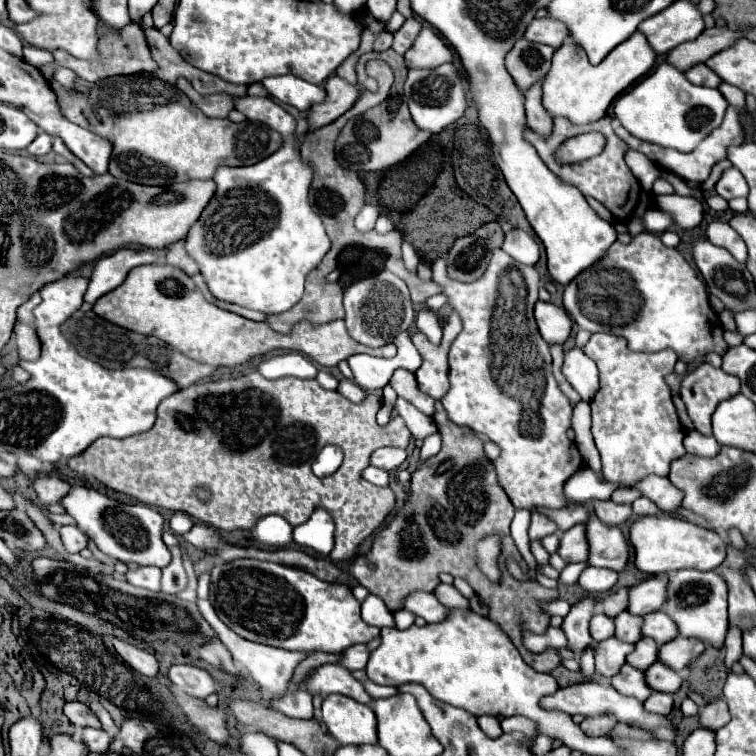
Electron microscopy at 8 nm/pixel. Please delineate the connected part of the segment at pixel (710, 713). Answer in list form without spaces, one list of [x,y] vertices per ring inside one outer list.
[[[714,699],[710,701],[704,709],[700,709],[700,725],[706,729],[720,729],[730,721],[728,705],[724,699]]]

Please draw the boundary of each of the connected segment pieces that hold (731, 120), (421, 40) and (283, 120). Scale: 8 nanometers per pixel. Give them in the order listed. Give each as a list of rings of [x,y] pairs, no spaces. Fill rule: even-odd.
[[[728,107],[728,111],[726,111],[726,117],[724,117],[724,121],[722,121],[722,125],[720,127],[716,127],[692,153],[680,153],[680,151],[676,151],[676,149],[664,149],[664,147],[658,147],[658,145],[654,145],[654,143],[648,143],[648,141],[642,141],[642,139],[636,139],[634,135],[630,135],[622,125],[620,125],[620,121],[618,119],[614,119],[614,123],[612,123],[612,127],[614,127],[614,131],[616,131],[616,135],[620,137],[620,139],[624,139],[628,145],[630,145],[630,149],[636,149],[636,151],[640,151],[640,153],[644,153],[648,159],[652,159],[660,169],[666,169],[666,171],[672,171],[672,173],[676,173],[678,177],[682,177],[684,181],[696,181],[696,183],[704,183],[706,179],[708,179],[708,175],[710,175],[710,171],[712,171],[712,167],[718,163],[718,161],[722,161],[722,159],[726,159],[726,153],[728,153],[728,147],[732,147],[732,145],[742,145],[744,143],[744,137],[746,137],[746,131],[744,131],[744,125],[742,125],[742,121],[740,121],[740,117],[742,115],[748,115],[748,107],[744,107],[744,109],[738,109],[738,107]]]
[[[424,25],[422,33],[418,35],[416,43],[412,45],[412,49],[404,55],[406,57],[406,65],[408,69],[434,69],[442,63],[454,61],[454,51],[452,47],[438,35],[438,31],[432,25]]]
[[[246,95],[234,97],[234,107],[240,113],[250,115],[254,121],[262,121],[274,127],[284,137],[284,143],[276,153],[266,157],[262,163],[250,167],[218,169],[218,173],[214,175],[214,181],[218,185],[216,195],[190,229],[186,237],[186,251],[198,261],[200,271],[206,277],[206,283],[214,297],[264,313],[282,313],[302,299],[306,275],[312,269],[316,269],[316,265],[330,249],[330,239],[324,231],[320,215],[316,215],[308,203],[314,167],[300,155],[300,141],[296,137],[296,119],[290,113],[286,113],[278,103],[274,103],[268,97]]]

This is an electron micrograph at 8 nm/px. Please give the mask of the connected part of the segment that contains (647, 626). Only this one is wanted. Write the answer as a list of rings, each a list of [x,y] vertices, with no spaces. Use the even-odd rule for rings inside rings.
[[[654,611],[644,615],[642,635],[652,637],[654,641],[658,641],[658,645],[664,645],[666,641],[672,641],[678,635],[678,627],[664,611]]]

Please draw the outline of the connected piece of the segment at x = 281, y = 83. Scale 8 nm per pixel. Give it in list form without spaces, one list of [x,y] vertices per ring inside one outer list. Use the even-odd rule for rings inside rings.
[[[282,75],[282,77],[270,77],[262,81],[264,87],[270,91],[272,97],[280,99],[282,103],[294,105],[298,111],[306,111],[316,103],[322,103],[326,99],[326,89],[314,83],[308,83],[294,75]]]

